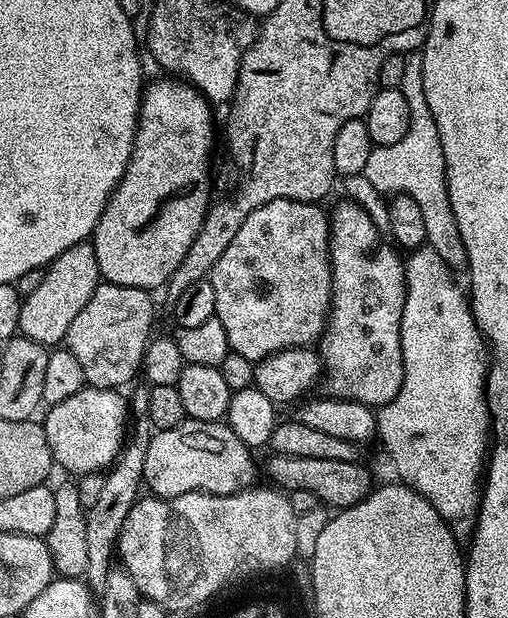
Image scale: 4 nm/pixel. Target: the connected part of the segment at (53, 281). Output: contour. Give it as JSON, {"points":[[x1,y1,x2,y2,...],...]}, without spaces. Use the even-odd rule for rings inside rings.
{"points":[[92,240,80,241,75,243,75,247,67,247,67,251,63,251,63,255,56,257,45,269,39,288,23,298,17,324,20,336,46,347,60,346,67,335,67,327,71,327,75,315,83,311,87,299,91,299,102,281,99,259,95,259]]}

